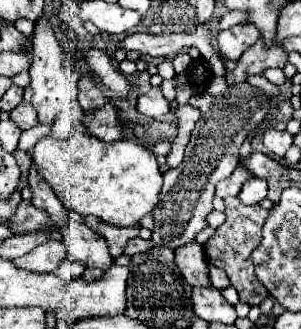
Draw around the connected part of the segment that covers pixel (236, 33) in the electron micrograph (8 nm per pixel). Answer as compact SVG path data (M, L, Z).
M235 25L217 35L219 55L225 61L239 61L243 51L255 45L257 39L259 39L259 31L253 25Z

